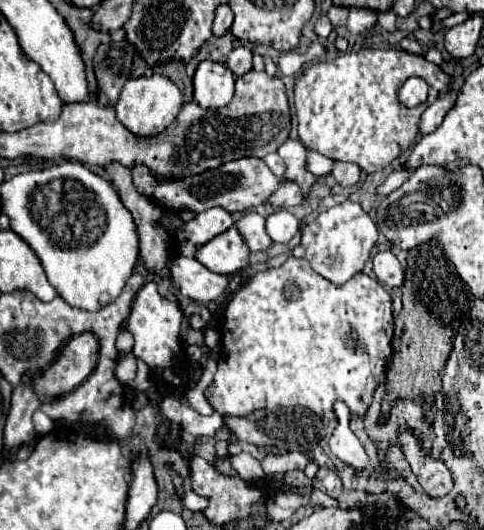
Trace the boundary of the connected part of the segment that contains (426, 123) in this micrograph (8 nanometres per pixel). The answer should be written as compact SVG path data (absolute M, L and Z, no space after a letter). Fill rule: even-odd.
M447 92L443 96L437 98L437 102L433 102L419 118L419 132L421 134L429 134L433 130L437 130L437 126L443 122L447 110L453 106L457 94L455 92Z

